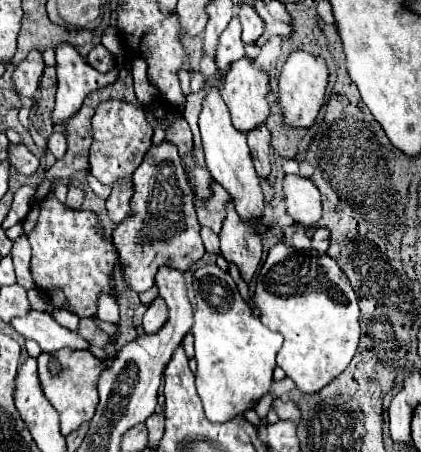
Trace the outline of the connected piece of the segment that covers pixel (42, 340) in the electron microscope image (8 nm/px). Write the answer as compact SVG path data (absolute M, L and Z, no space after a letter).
M28 311L22 317L14 317L10 321L16 333L20 333L24 339L34 339L42 351L58 351L64 347L70 349L86 349L88 343L74 331L68 331L66 327L58 325L48 313L40 311Z

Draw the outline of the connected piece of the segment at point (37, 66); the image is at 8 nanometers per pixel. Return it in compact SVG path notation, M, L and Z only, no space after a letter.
M34 49L34 53L28 53L24 61L18 63L14 71L14 83L20 97L34 97L38 91L40 77L44 73L44 59L42 53Z

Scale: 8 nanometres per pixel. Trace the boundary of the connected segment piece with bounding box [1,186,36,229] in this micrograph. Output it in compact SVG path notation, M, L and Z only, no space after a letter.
M23 186L16 191L14 201L12 201L12 209L10 209L10 213L6 215L6 218L1 224L3 229L7 229L17 223L22 223L26 219L28 211L32 207L34 195L36 195L36 189L32 186Z

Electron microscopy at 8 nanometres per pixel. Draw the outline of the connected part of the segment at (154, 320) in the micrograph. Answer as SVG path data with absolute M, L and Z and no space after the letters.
M156 297L152 301L152 305L148 307L148 311L144 313L144 319L142 319L142 327L144 327L144 333L152 335L156 333L168 319L168 309L166 309L166 303L162 297Z

